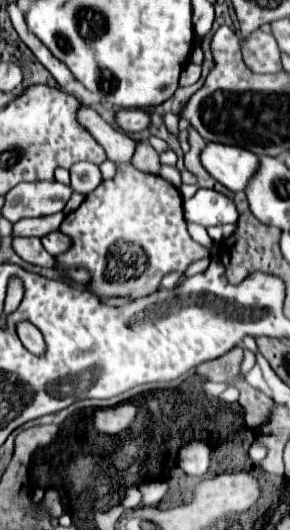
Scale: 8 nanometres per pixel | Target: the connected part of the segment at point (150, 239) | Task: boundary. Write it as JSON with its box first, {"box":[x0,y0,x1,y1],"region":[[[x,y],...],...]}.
{"box":[55,108,209,300],"region":[[[91,108],[81,110],[79,122],[91,130],[97,142],[101,142],[107,158],[117,162],[119,170],[113,180],[103,180],[85,196],[75,212],[65,216],[61,232],[71,238],[71,248],[59,256],[63,266],[55,266],[55,270],[61,278],[67,278],[69,270],[85,268],[91,276],[85,290],[101,300],[113,296],[125,296],[131,300],[145,298],[159,290],[159,282],[165,274],[185,274],[189,264],[209,256],[209,252],[187,232],[181,192],[161,176],[139,172],[129,164],[136,142],[107,124]]]}

